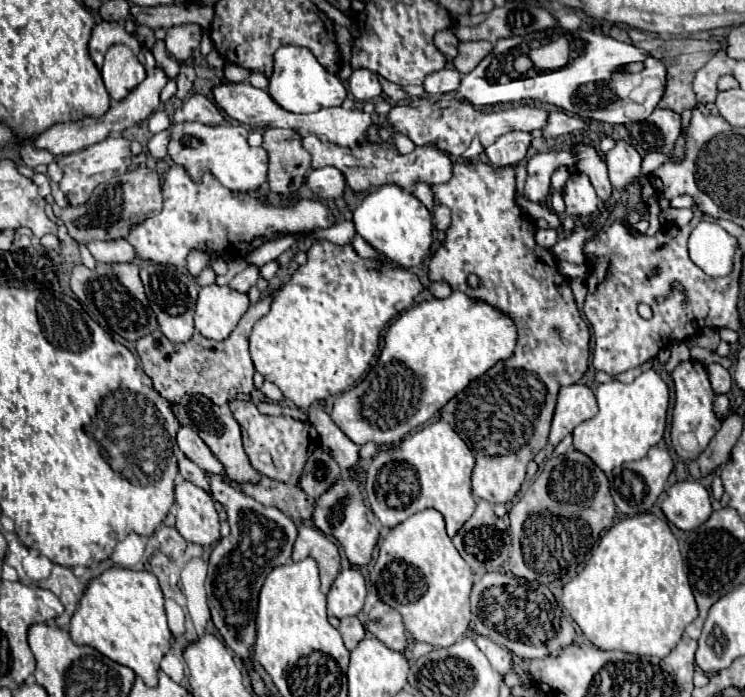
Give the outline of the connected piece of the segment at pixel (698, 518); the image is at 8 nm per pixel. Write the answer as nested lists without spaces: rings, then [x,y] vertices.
[[[698,481],[674,483],[660,505],[666,519],[682,531],[696,529],[712,513],[710,495]]]

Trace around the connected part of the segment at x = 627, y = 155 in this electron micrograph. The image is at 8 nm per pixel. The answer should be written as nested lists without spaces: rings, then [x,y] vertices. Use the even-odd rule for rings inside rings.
[[[616,141],[614,149],[606,153],[606,165],[612,185],[616,189],[624,189],[626,185],[636,183],[636,177],[644,179],[644,175],[640,173],[640,163],[640,153],[628,141]]]

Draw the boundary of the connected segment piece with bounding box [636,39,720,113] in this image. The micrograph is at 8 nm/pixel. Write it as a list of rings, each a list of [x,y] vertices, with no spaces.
[[[646,39],[646,41],[636,43],[636,45],[640,45],[644,51],[648,51],[652,57],[658,57],[668,69],[666,91],[664,91],[664,97],[658,105],[662,109],[672,109],[676,113],[684,113],[688,109],[694,109],[694,105],[698,103],[696,95],[692,91],[694,75],[696,75],[698,69],[702,69],[712,59],[712,55],[716,53],[716,49],[720,49],[720,45],[716,41],[696,41],[696,39],[668,39],[668,41],[664,41],[664,39]]]

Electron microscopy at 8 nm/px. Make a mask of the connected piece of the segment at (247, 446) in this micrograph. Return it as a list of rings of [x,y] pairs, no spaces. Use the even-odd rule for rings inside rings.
[[[230,401],[228,407],[230,407],[234,419],[242,427],[244,451],[248,453],[252,467],[270,479],[296,485],[308,453],[316,445],[314,443],[314,439],[318,435],[316,429],[310,423],[302,423],[302,421],[296,421],[286,415],[266,417],[256,409],[256,405],[252,401]],[[298,447],[300,447],[300,461],[298,461]]]

